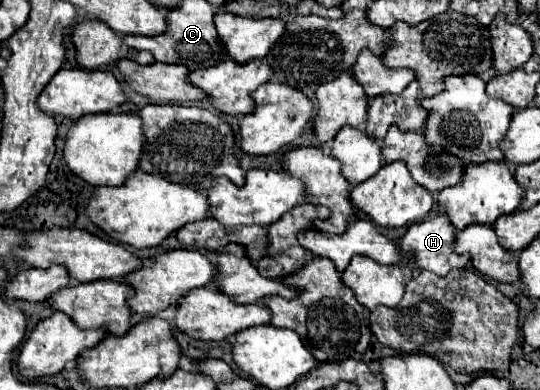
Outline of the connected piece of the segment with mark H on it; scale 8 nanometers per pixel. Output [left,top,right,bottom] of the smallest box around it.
[400,212,470,274]

